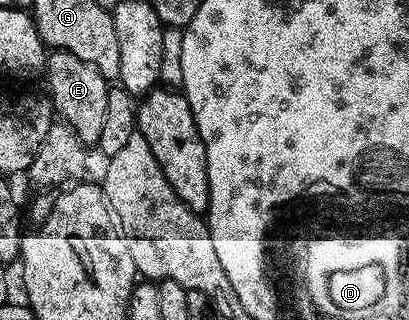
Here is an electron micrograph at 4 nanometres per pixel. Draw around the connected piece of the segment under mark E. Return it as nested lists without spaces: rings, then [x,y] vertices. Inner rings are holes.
[[[50,50],[46,56],[44,79],[50,85],[48,97],[54,103],[57,117],[72,128],[72,132],[87,148],[97,147],[104,125],[104,111],[108,104],[108,79],[92,64],[72,56],[72,52]]]

